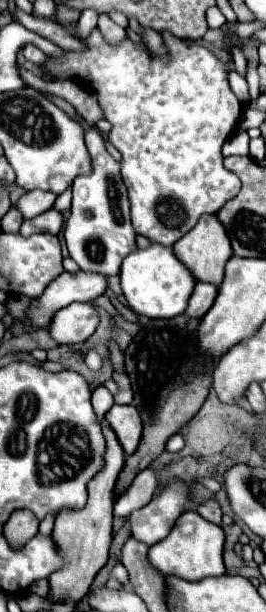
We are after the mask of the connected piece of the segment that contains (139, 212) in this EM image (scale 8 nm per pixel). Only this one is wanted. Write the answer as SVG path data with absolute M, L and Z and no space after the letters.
M94 28L86 40L80 38L86 46L82 52L68 50L60 58L48 56L42 64L42 72L52 80L82 80L96 92L104 118L112 124L108 138L122 154L122 180L128 188L134 230L152 242L172 246L196 226L202 214L216 214L220 206L240 190L236 174L222 164L222 144L240 122L242 102L228 84L226 64L206 46L170 32L162 32L162 40L168 52L154 56L148 48L138 48L130 38L112 46L104 40L102 32Z

